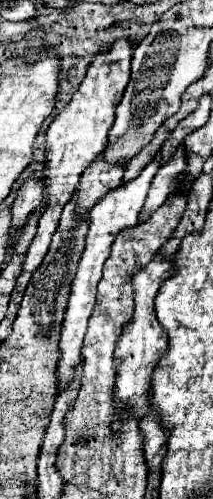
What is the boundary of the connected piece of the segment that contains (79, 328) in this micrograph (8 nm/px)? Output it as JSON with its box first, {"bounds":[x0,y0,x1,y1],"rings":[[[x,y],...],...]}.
{"bounds":[57,155,161,393],"rings":[[[157,155],[145,169],[143,173],[133,179],[131,183],[113,189],[111,193],[107,193],[89,213],[89,233],[87,233],[87,243],[85,243],[85,251],[81,255],[81,261],[77,265],[77,275],[71,283],[71,295],[69,295],[69,305],[67,305],[67,313],[63,319],[63,331],[61,331],[61,341],[59,341],[59,349],[61,349],[61,361],[57,367],[57,393],[65,391],[69,387],[69,383],[75,377],[75,367],[79,365],[81,359],[81,345],[83,345],[83,337],[87,331],[87,321],[89,315],[95,307],[95,295],[97,295],[97,283],[103,275],[103,263],[109,259],[111,255],[111,245],[115,241],[115,235],[119,235],[119,231],[137,225],[137,215],[143,209],[151,179],[155,177],[157,169],[159,169],[159,161],[161,155]]]}

